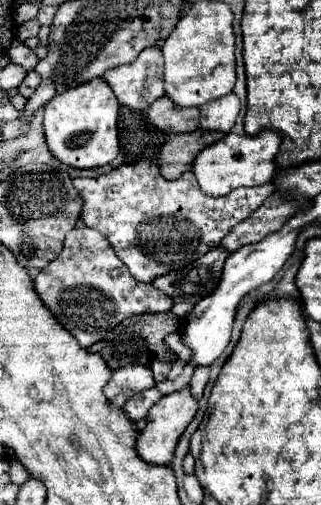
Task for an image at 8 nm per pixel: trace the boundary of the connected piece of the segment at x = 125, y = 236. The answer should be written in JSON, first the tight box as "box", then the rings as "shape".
{"box":[73,160,275,282],"shape":[[[155,160],[119,164],[109,174],[101,174],[97,178],[75,178],[73,186],[85,200],[81,220],[85,222],[85,226],[95,228],[107,236],[115,254],[123,260],[137,282],[153,282],[155,278],[169,274],[171,270],[181,270],[189,264],[191,258],[199,258],[211,248],[219,246],[221,238],[225,238],[225,234],[229,234],[229,230],[233,230],[237,222],[245,220],[249,212],[257,210],[263,200],[275,192],[275,184],[269,182],[257,188],[237,188],[225,198],[207,198],[207,194],[201,194],[193,172],[185,172],[177,180],[165,180],[159,174]]]}

